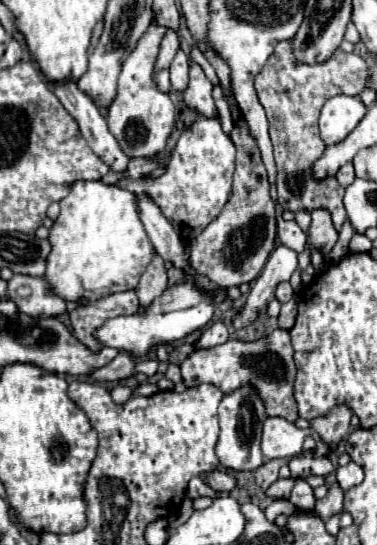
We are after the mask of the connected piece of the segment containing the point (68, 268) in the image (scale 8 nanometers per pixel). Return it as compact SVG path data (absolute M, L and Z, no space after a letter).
M99 179L97 181L75 181L71 185L69 195L61 201L61 213L51 227L49 239L51 239L53 249L47 257L45 277L53 285L53 291L61 295L65 301L77 301L83 295L95 301L99 297L105 297L117 291L135 289L139 283L139 277L145 273L155 253L145 233L145 227L141 225L139 213L137 213L137 195L117 185L101 183Z

